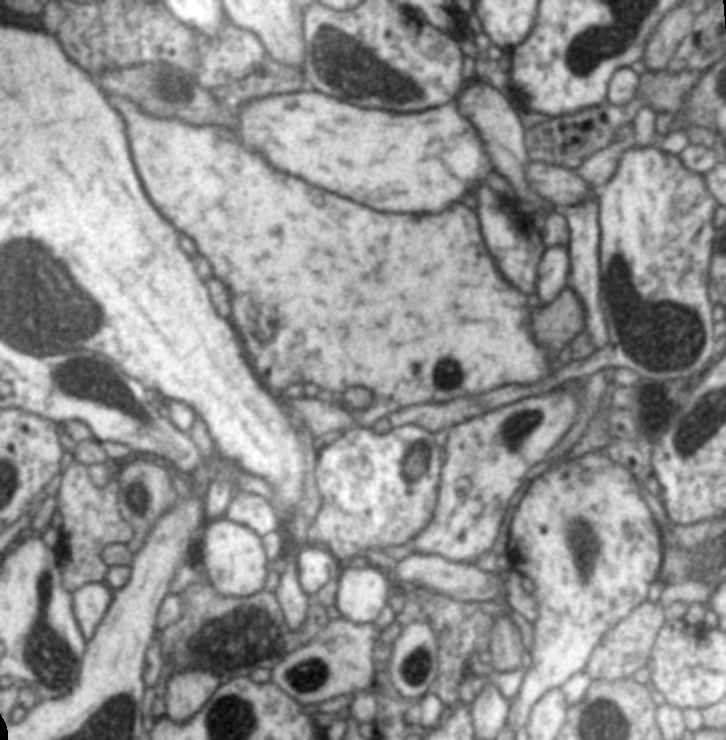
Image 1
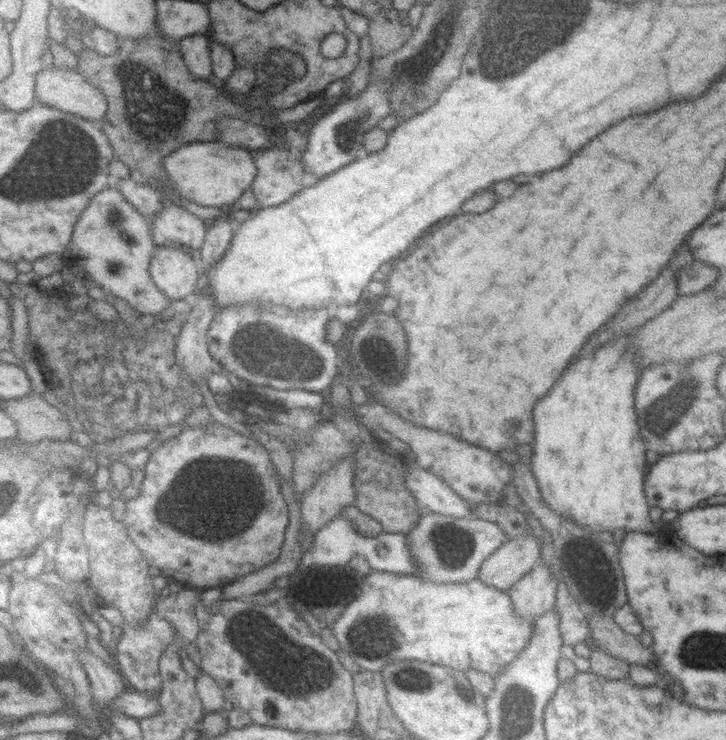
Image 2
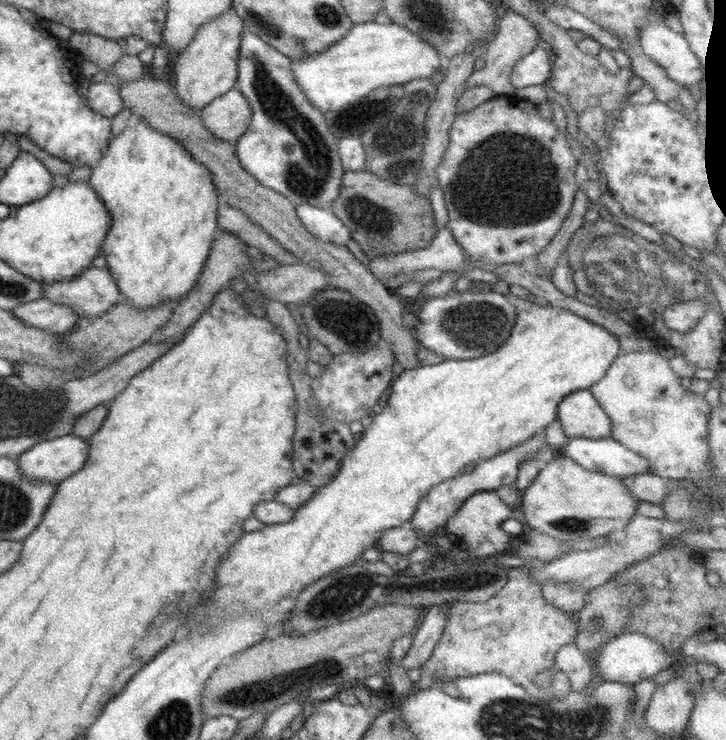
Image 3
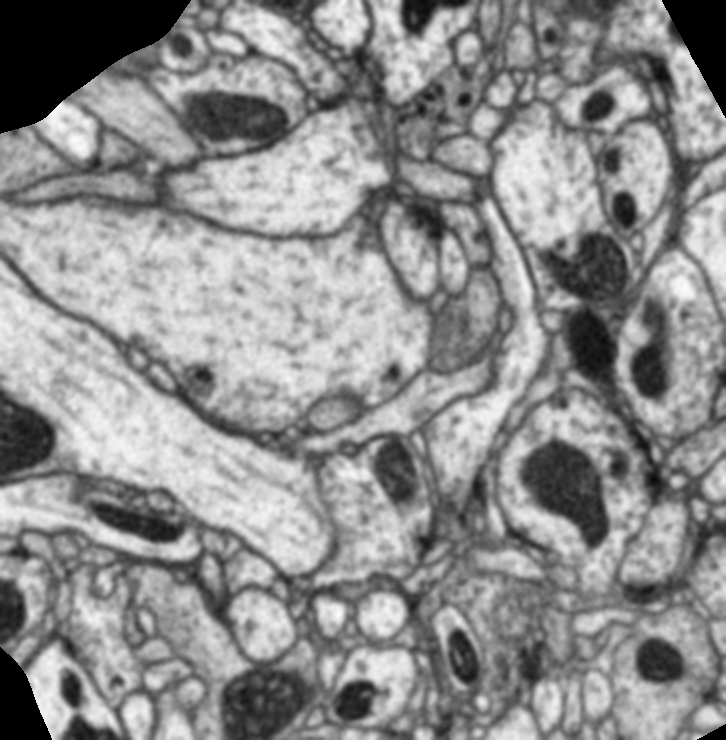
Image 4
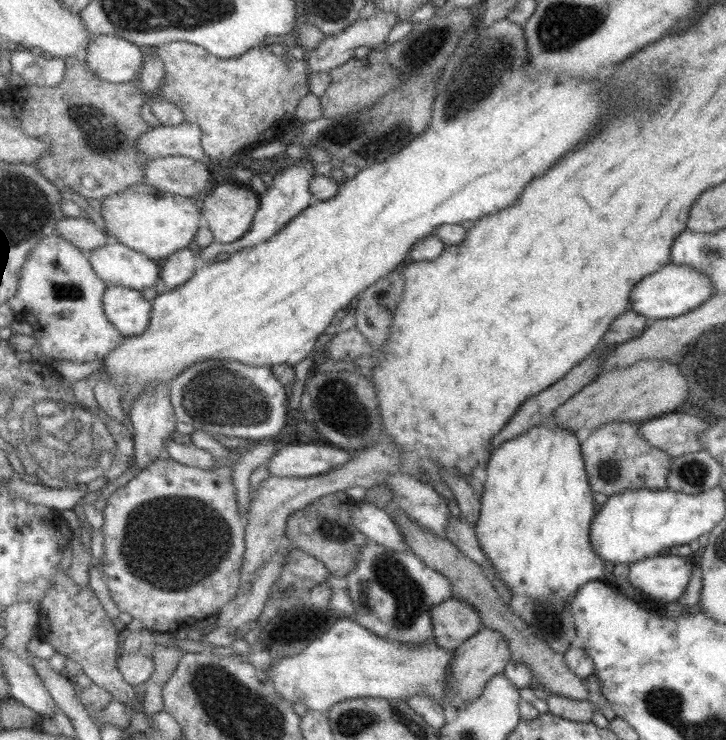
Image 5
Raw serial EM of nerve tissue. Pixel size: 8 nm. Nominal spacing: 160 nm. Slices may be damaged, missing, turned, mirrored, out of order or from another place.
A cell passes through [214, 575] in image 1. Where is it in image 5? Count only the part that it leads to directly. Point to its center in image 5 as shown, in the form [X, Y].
[156, 223]

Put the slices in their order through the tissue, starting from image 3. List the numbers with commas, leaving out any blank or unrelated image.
3, 5, 2, 4, 1

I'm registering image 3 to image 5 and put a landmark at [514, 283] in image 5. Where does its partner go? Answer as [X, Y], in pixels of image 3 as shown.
[189, 466]

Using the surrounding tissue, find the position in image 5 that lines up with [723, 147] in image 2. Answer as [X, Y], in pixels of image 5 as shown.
[682, 194]

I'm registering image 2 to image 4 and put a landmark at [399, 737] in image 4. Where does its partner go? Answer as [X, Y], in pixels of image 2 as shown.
[62, 238]

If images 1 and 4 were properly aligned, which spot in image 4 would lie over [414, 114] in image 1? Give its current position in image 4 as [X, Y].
[278, 136]

